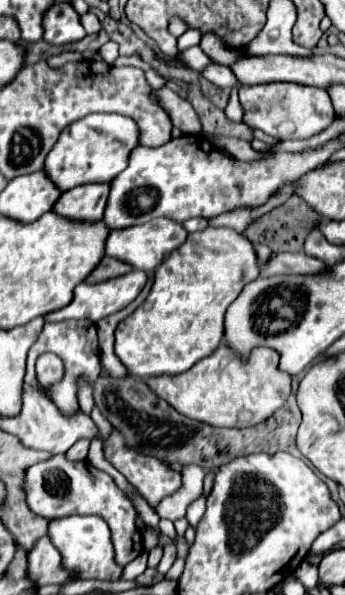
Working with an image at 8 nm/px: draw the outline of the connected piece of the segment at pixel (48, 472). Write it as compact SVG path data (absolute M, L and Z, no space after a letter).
M51 455L51 459L45 459L43 463L35 463L31 467L27 467L25 471L25 479L23 479L23 489L25 489L25 499L29 509L35 515L41 515L45 519L59 519L59 517L69 517L73 513L77 515L99 515L101 519L107 521L109 529L111 529L111 541L113 541L113 549L115 549L115 561L123 567L129 561L133 561L141 551L143 551L143 539L139 529L135 527L135 507L129 501L129 497L115 485L113 477L97 467L93 467L87 459L83 461L69 461L65 455Z

